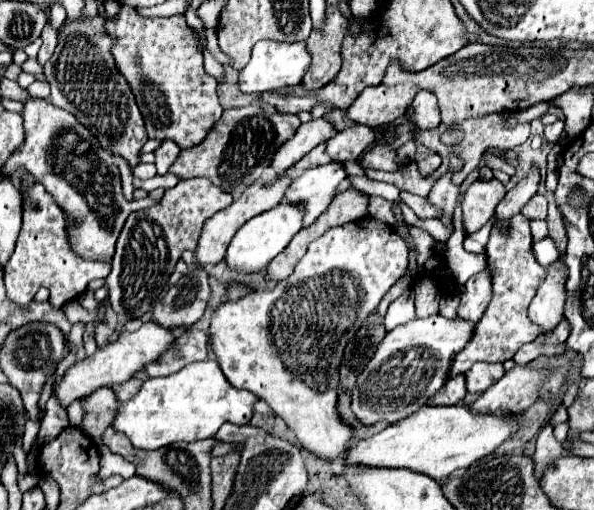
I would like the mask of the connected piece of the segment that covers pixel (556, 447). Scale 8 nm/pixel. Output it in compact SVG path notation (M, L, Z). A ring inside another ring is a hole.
M547 423L547 425L541 429L539 437L537 437L537 451L535 451L535 457L533 457L537 479L539 479L539 471L543 471L543 467L547 467L547 463L549 463L551 459L557 459L557 457L563 455L563 453L565 453L563 445L553 437L553 425Z

